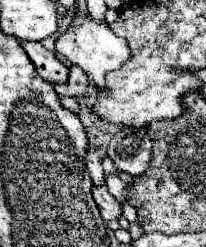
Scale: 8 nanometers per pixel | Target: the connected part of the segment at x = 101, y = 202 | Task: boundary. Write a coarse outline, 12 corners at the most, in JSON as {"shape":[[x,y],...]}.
{"shape":[[107,185],[93,187],[93,199],[105,221],[121,217],[121,203]]}

